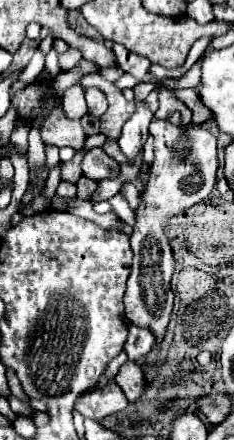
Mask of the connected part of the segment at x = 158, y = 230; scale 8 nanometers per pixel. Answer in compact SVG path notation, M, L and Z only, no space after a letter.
M153 120L149 132L155 138L155 160L151 164L147 188L141 192L137 224L131 234L131 248L135 256L123 304L125 304L125 316L131 322L135 322L137 326L147 326L149 330L153 330L153 334L157 334L157 344L147 354L147 362L151 364L159 354L157 346L165 336L173 306L173 292L169 282L175 270L175 262L163 226L167 220L175 218L195 202L205 200L209 192L215 188L217 140L209 130L201 126L189 124L185 128L179 128L163 120Z

